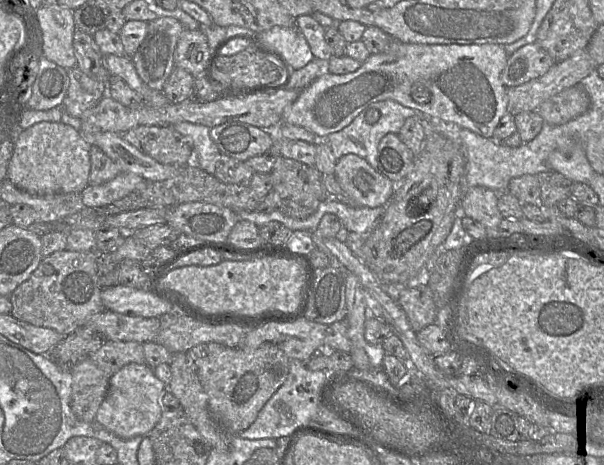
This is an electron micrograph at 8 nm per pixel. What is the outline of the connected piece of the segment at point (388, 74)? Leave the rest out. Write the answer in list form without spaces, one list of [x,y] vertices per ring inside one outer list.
[[[392,41],[386,51],[371,54],[354,72],[342,75],[325,72],[319,75],[284,110],[282,122],[304,127],[322,137],[348,126],[370,104],[393,100],[420,111],[426,117],[451,122],[482,137],[493,139],[495,128],[508,112],[507,87],[501,80],[507,60],[504,45],[499,44],[411,44]]]

